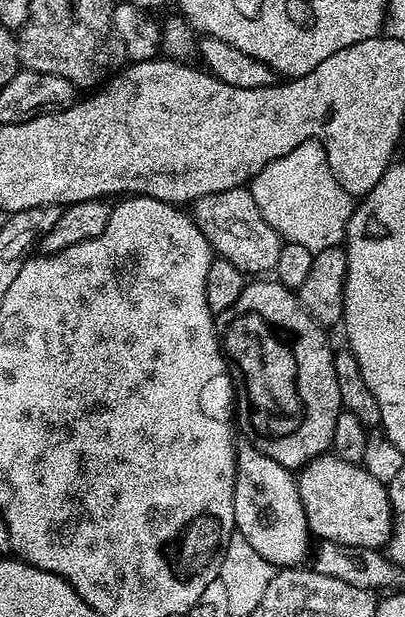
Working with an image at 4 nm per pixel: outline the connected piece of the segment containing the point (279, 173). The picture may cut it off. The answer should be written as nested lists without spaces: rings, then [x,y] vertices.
[[[305,141],[296,151],[269,161],[248,188],[256,199],[256,207],[260,207],[260,215],[282,236],[283,242],[301,243],[313,253],[345,242],[346,224],[354,213],[356,201],[336,183],[328,155],[319,141]]]

